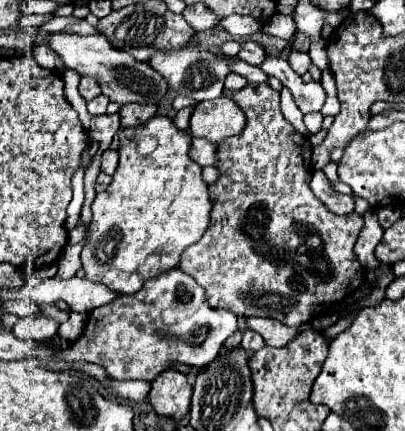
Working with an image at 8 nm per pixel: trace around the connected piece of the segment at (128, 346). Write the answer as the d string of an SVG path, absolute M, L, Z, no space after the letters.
M171 268L151 278L137 294L119 296L115 302L95 308L87 318L83 334L69 348L61 350L59 358L71 362L83 360L83 362L105 366L107 374L111 374L113 378L139 378L153 382L153 378L159 372L171 368L173 362L183 362L187 366L197 366L197 368L207 366L219 354L221 344L237 330L239 330L239 322L235 314L231 314L229 310L211 308L207 304L205 290L199 288L197 282L181 268Z

